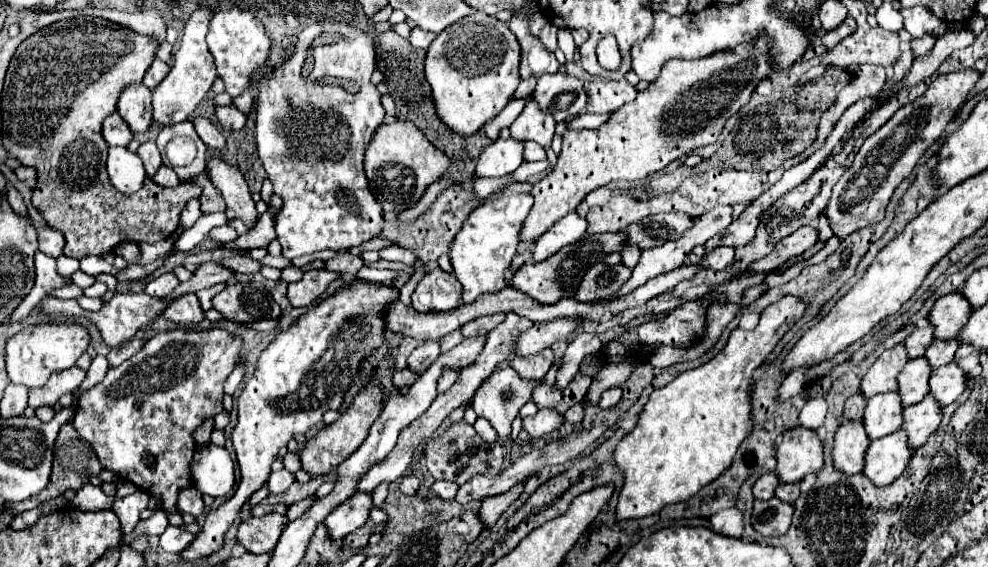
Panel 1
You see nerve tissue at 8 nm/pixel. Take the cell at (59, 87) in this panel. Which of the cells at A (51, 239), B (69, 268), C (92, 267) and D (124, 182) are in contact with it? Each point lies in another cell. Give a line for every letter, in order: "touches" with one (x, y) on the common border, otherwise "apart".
A: touches (61, 233)
B: touches (70, 257)
C: touches (90, 255)
D: touches (115, 187)

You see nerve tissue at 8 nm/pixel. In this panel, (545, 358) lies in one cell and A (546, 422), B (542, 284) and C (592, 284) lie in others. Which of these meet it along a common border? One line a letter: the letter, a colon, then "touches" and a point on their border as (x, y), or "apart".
A: apart
B: apart
C: apart

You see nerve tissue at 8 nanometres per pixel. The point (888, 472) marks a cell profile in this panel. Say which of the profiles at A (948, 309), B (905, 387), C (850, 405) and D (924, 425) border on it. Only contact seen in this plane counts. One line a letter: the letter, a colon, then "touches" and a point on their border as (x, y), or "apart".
A: apart
B: apart
C: apart
D: touches (907, 440)

